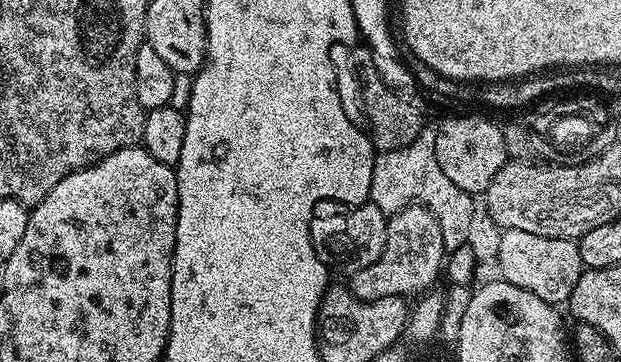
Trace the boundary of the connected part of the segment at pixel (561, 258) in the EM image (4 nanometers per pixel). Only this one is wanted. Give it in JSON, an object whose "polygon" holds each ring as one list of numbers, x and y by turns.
{"polygon":[[520,230,502,231,499,264,502,281,517,284,517,288,525,288,525,292,533,292,533,296,541,296,541,300,552,304,566,303,573,292,573,284,577,284,585,269,578,241,533,236,533,232]]}

